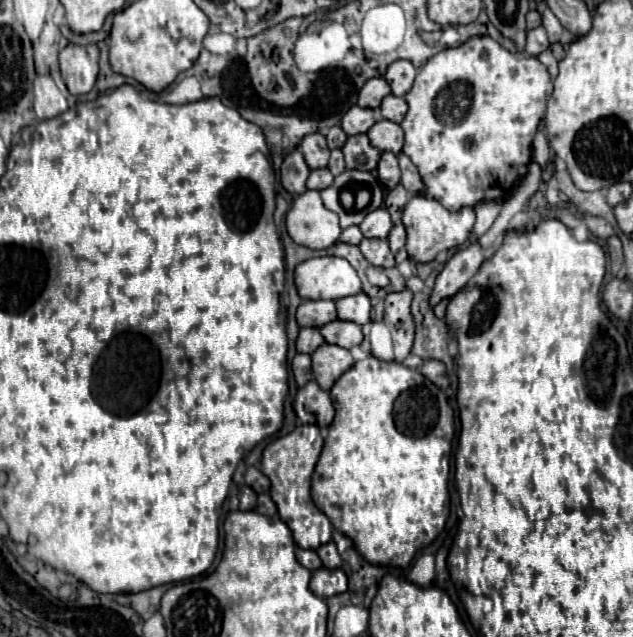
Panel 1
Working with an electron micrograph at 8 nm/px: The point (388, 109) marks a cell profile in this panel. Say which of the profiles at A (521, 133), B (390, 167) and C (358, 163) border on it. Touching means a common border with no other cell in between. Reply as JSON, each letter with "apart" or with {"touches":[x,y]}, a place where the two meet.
{"A":{"touches":[407,109]},"B":"apart","C":"apart"}

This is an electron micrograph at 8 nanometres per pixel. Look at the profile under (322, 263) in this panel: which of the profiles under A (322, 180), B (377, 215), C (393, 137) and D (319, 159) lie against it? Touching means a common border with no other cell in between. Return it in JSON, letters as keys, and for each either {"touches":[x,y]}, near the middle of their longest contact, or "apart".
{"A":"apart","B":"apart","C":"apart","D":"apart"}

